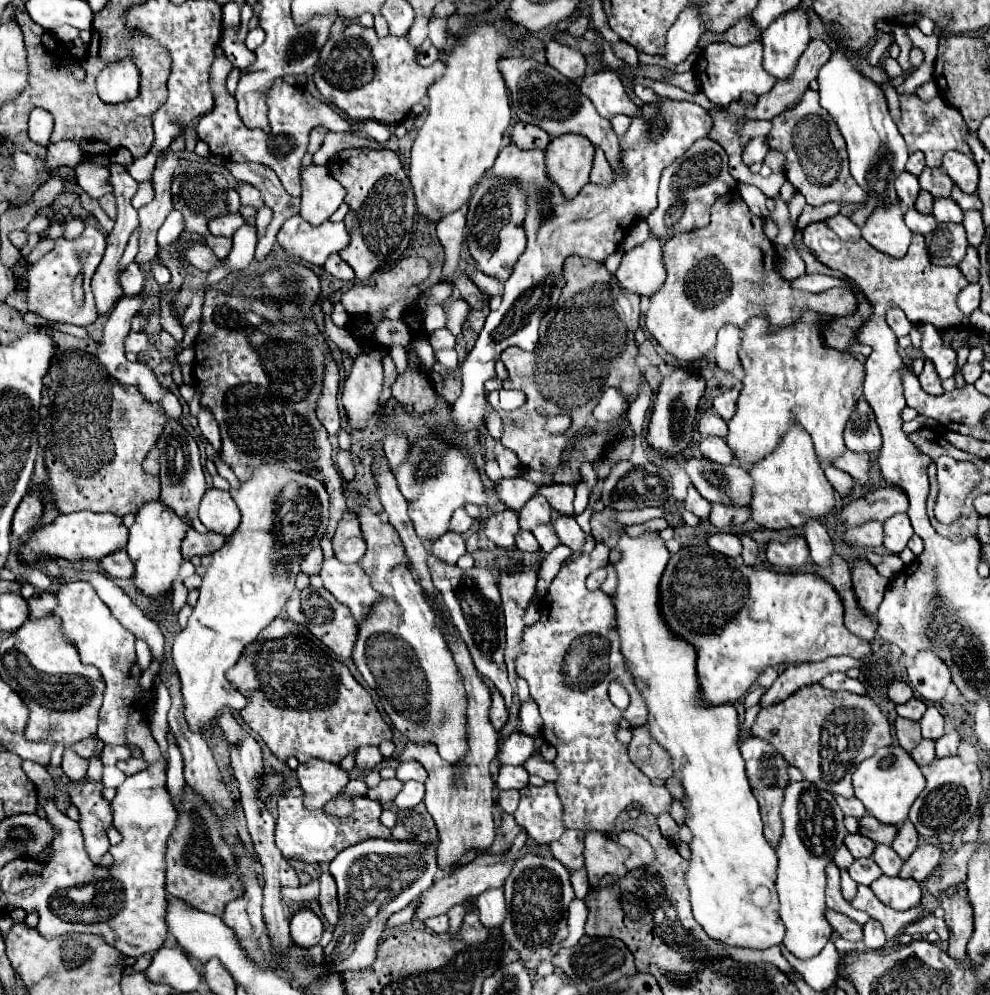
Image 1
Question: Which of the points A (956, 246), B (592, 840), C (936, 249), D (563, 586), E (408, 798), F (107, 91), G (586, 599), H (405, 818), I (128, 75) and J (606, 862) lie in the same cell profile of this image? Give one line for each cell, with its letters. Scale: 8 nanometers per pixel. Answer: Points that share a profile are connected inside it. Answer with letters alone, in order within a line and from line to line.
A C
B J
D G
E
F I
H

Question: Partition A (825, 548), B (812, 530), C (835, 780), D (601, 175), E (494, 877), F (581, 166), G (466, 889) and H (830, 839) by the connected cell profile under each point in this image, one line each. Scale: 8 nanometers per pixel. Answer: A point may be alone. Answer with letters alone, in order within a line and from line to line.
A B
C
D
E G
F
H

